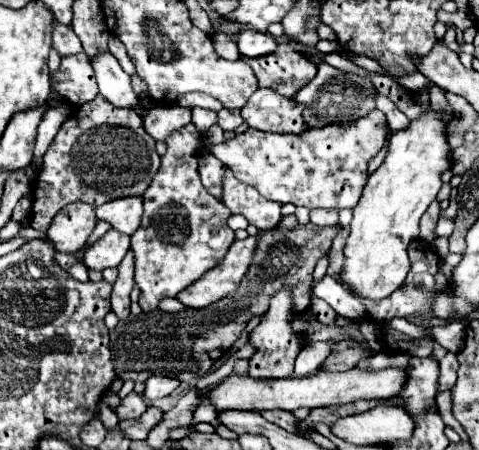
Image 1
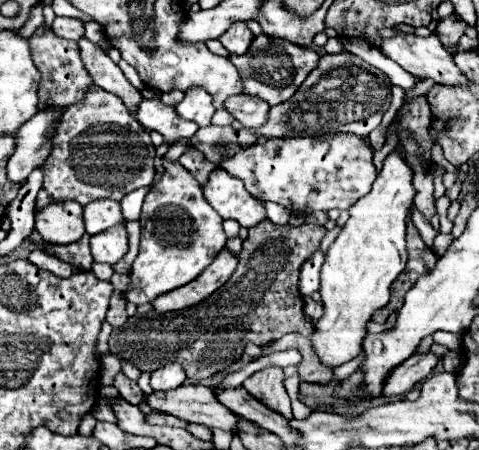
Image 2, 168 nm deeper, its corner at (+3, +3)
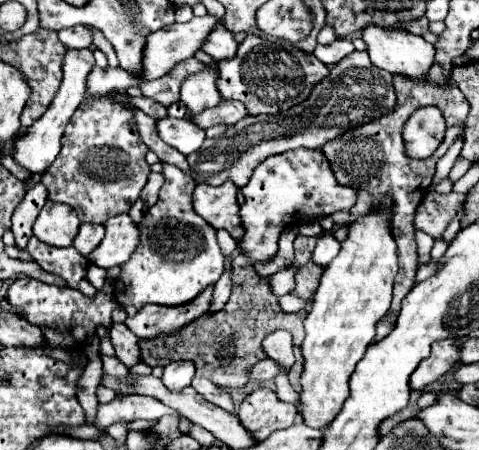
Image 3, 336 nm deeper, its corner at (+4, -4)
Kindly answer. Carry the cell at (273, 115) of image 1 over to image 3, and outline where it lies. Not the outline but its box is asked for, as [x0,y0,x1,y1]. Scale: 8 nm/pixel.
[192,101,248,129]

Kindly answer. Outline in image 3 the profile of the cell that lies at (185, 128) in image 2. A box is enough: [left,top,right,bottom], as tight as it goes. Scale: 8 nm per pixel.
[156,117,206,155]

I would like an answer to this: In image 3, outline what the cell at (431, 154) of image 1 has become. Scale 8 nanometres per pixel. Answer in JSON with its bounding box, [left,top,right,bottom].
[300,209,398,429]

